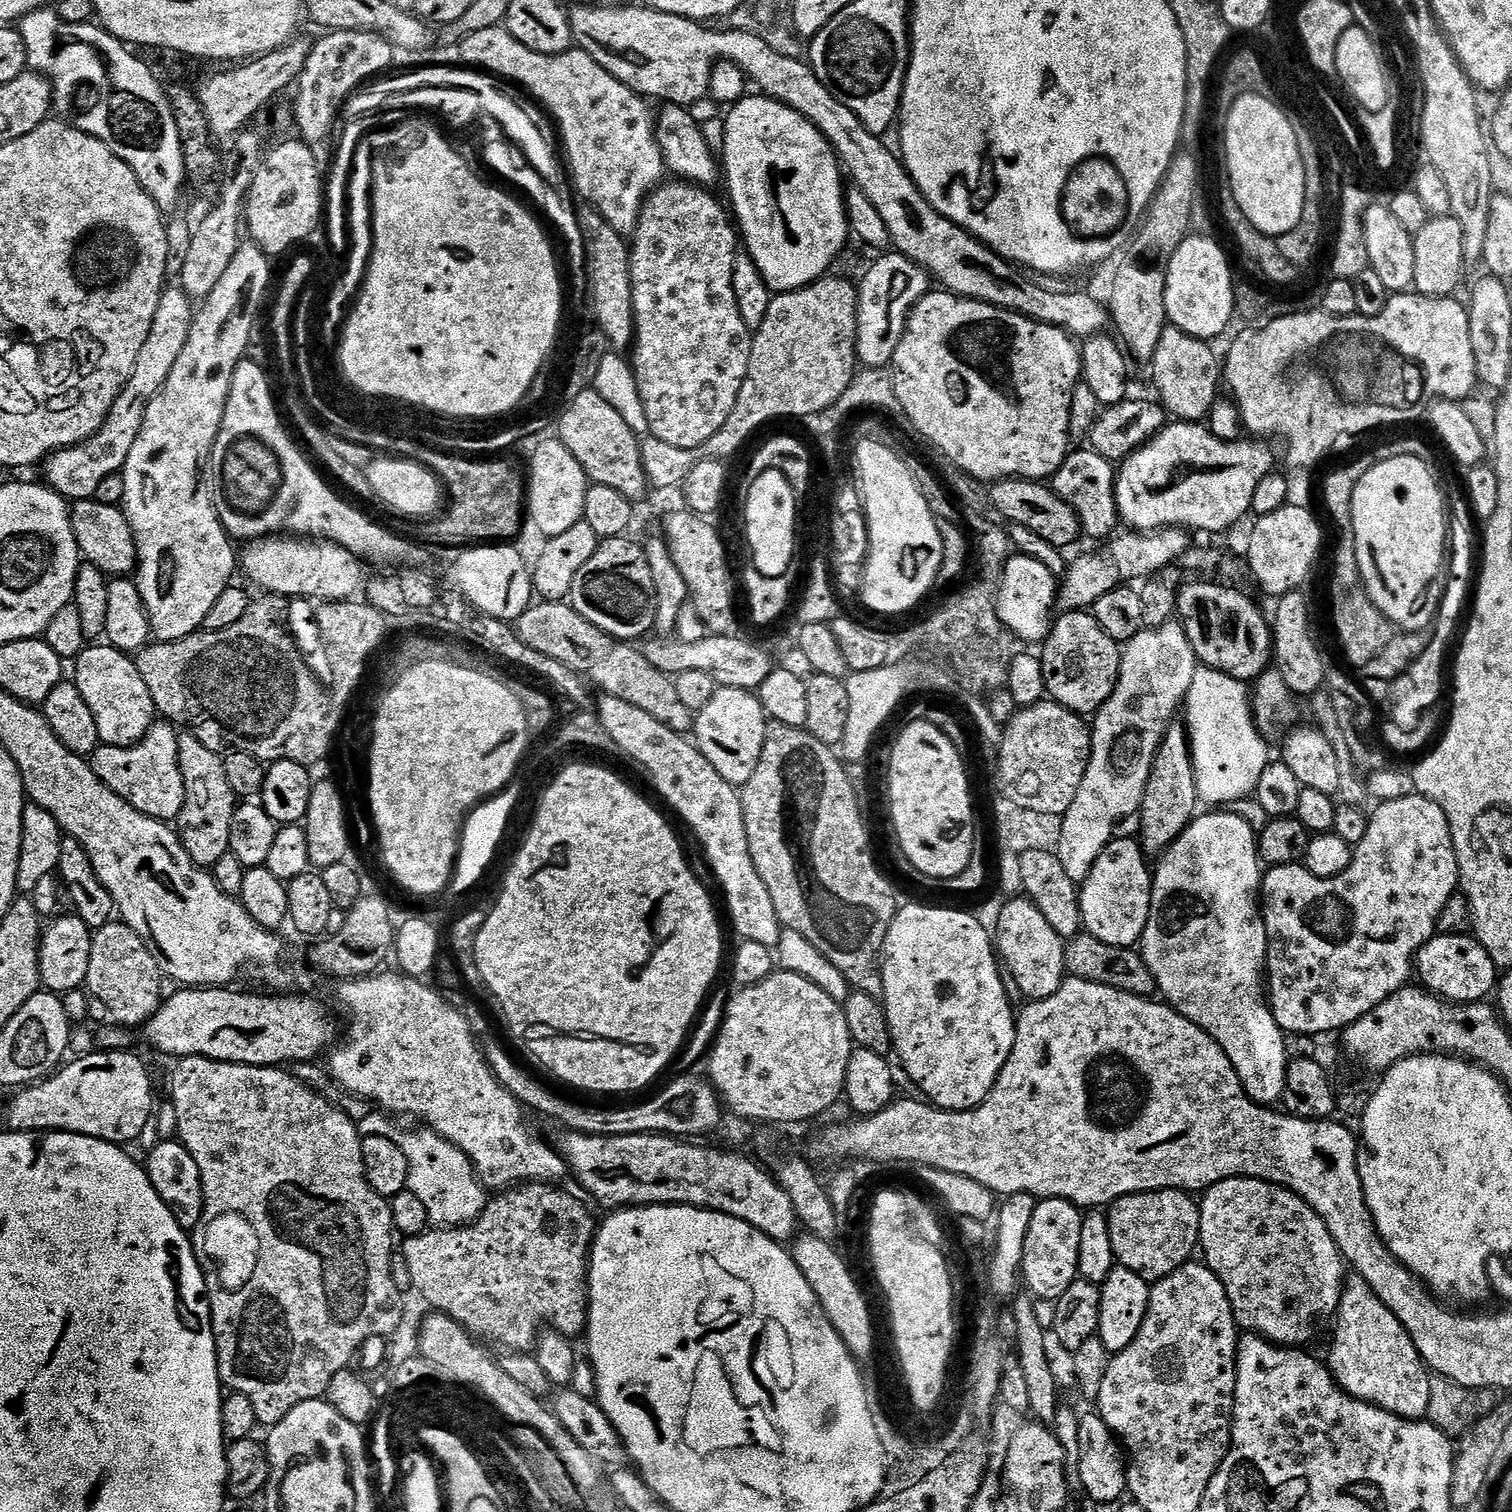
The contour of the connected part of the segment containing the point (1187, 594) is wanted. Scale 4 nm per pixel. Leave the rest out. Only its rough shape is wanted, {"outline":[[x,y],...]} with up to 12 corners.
{"outline":[[1185,583],[1177,617],[1197,661],[1253,683],[1271,625],[1244,593]]}

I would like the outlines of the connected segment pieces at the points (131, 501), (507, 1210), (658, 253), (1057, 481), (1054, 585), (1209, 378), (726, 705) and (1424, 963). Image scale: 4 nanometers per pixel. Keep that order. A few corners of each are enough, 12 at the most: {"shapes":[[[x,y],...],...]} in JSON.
{"shapes":[[[241,243],[124,463],[152,636],[238,572],[200,463],[272,280]],[[548,1182],[404,1243],[429,1309],[513,1348],[588,1326],[597,1221]],[[661,183],[630,236],[632,374],[650,436],[702,446],[752,336],[738,232]],[[1090,448],[1065,456],[1050,486],[1086,538],[1120,524],[1116,468]],[[1033,557],[1006,562],[999,623],[1020,640],[1048,637],[1058,580]],[[1162,330],[1150,369],[1169,417],[1200,422],[1222,392],[1209,341]],[[717,687],[694,743],[726,778],[754,774],[770,717],[759,695]],[[1468,934],[1432,937],[1414,961],[1433,996],[1493,995],[1496,964]]]}

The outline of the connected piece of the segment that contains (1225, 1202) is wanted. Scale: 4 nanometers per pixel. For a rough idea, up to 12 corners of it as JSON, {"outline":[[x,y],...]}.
{"outline":[[1269,1180],[1203,1193],[1203,1259],[1241,1329],[1308,1346],[1346,1261]]}

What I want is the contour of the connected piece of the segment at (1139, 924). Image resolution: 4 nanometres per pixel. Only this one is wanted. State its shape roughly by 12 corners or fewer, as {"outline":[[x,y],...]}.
{"outline":[[1113,838],[1080,888],[1083,931],[1136,948],[1153,873],[1135,839]]}

